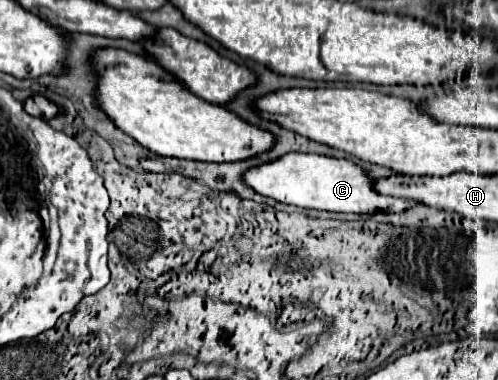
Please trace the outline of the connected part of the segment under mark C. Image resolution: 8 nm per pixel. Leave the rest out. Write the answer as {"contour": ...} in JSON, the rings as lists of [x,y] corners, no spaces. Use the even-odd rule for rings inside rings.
{"contour":[[[288,153],[278,161],[260,165],[244,173],[244,183],[264,197],[272,197],[282,203],[292,203],[304,209],[324,209],[342,213],[400,213],[416,205],[412,199],[384,197],[374,189],[374,177],[370,177],[360,165],[348,159],[334,159],[310,153]]]}

